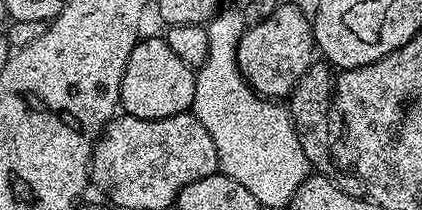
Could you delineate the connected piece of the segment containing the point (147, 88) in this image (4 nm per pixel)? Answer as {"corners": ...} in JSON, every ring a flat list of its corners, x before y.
{"corners":[[166,37,146,38,136,42,125,64,119,89,119,106,122,113,145,120,161,120,188,113,193,104,196,71,173,53]]}

